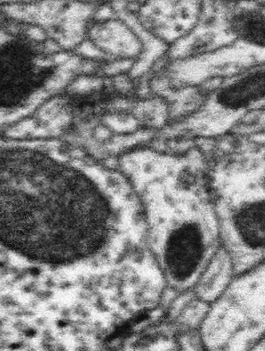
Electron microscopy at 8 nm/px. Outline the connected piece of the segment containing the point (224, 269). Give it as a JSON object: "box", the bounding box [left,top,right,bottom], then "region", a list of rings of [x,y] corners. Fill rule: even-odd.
{"box":[194,245,235,304],"region":[[[219,245],[219,249],[215,251],[203,275],[199,277],[199,281],[194,286],[195,297],[209,304],[213,303],[235,276],[231,254],[223,245]]]}

